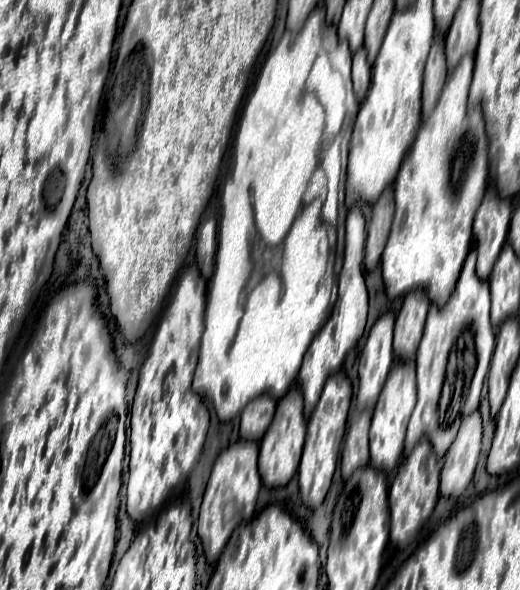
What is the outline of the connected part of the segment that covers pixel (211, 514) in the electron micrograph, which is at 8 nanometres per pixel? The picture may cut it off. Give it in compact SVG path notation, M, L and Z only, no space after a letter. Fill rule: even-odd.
M240 439L238 443L230 445L228 449L224 449L212 469L210 481L206 485L206 495L204 495L204 505L200 511L200 523L198 523L198 533L202 537L202 545L204 545L204 555L208 559L208 563L216 563L222 547L226 547L232 531L240 525L240 523L248 523L254 517L256 511L256 499L262 487L260 475L258 475L258 453L260 453L260 445L258 443L248 443L244 439ZM226 507L230 507L230 513L226 515Z

